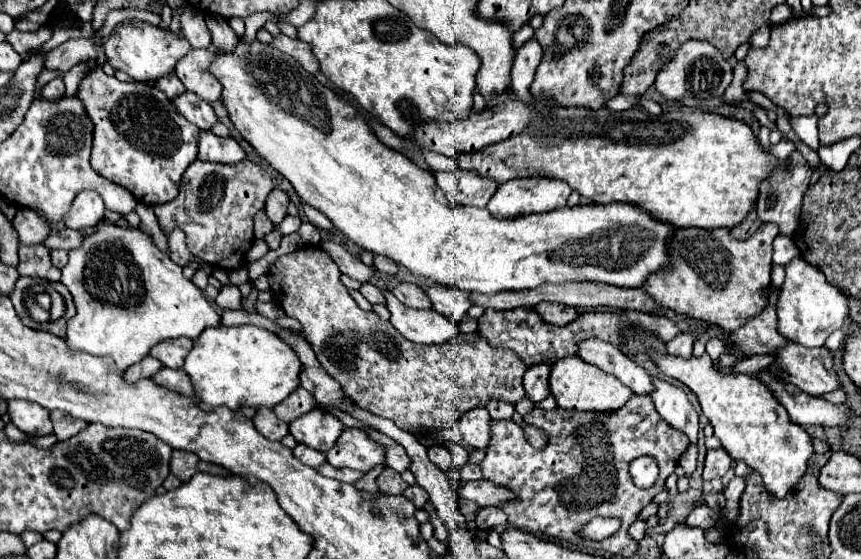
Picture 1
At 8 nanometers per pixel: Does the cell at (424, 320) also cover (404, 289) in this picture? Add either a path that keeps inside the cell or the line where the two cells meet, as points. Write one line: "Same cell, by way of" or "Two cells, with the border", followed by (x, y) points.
Two cells, with the border (392, 293), (407, 307), (412, 307), (416, 310), (432, 308)

